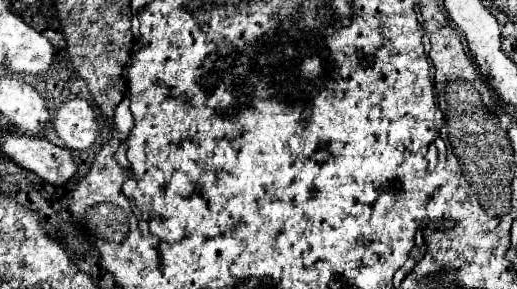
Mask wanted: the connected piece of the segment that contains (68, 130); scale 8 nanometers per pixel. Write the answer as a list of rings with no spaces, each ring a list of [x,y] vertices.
[[[69,100],[57,108],[53,128],[71,150],[87,150],[99,136],[99,112],[87,100]]]

